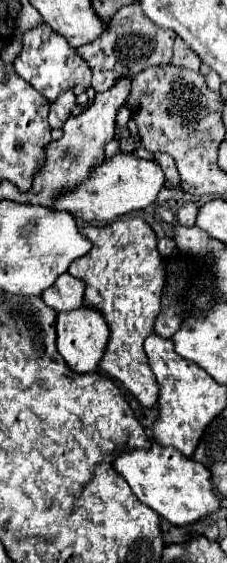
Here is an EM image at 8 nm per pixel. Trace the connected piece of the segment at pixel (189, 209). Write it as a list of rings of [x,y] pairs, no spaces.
[[[185,202],[185,204],[179,208],[179,212],[177,212],[179,224],[183,224],[183,226],[195,226],[197,212],[199,212],[199,204],[197,204],[197,202]]]

